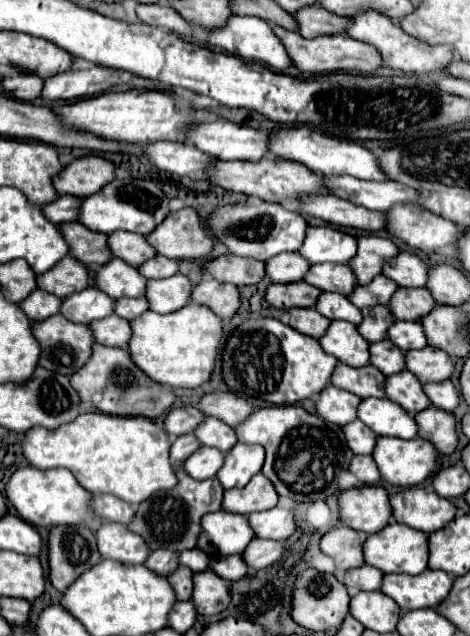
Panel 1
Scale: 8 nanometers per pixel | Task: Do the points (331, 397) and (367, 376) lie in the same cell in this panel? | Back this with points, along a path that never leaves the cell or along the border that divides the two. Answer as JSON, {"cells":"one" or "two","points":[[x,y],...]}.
{"cells":"two","points":[[330,385],[337,386],[337,388],[342,388],[343,390],[348,390],[349,392],[351,392],[351,394],[359,396],[359,398],[362,399]]}

